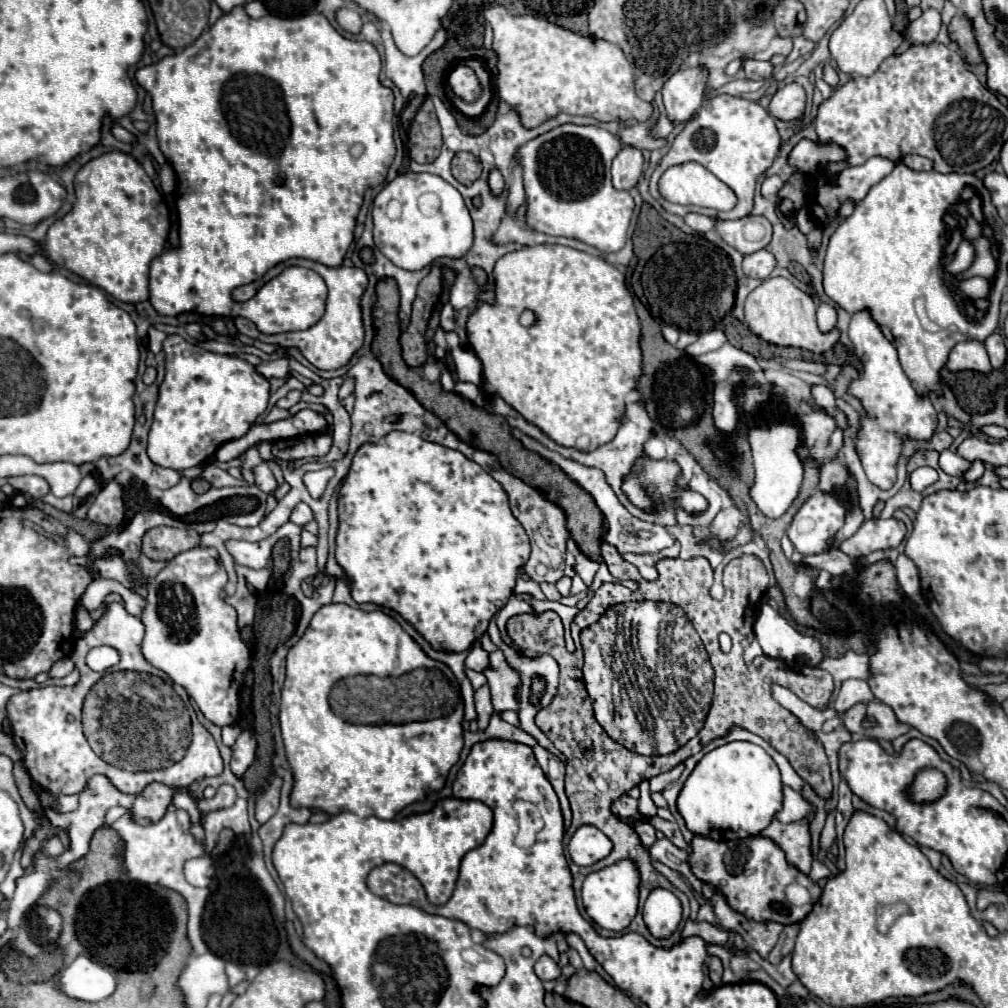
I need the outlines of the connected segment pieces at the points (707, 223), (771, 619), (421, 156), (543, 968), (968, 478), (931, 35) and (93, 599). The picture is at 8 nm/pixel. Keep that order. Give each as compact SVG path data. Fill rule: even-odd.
M695 214L695 216L683 216L685 224L691 226L695 232L709 232L715 228L715 220L707 218L707 216L701 216L701 214Z
M767 602L761 604L759 614L753 624L753 632L763 652L771 658L795 660L797 656L805 656L809 664L819 664L823 660L821 644L797 632L777 610L773 610Z
M429 98L421 104L421 110L417 110L417 116L411 122L409 132L409 156L411 160L425 164L433 162L439 156L441 150L441 128L435 118L435 108Z
M541 956L535 964L535 974L541 980L555 980L559 976L559 966L557 962L553 962L549 956Z
M973 462L973 464L971 464L971 468L961 476L961 480L963 480L963 482L975 482L977 478L981 478L983 470L985 470L983 462Z
M925 10L905 30L905 36L915 44L931 44L941 28L941 14L937 10Z
M95 576L95 578L93 578L93 582L87 586L85 594L81 596L83 608L87 608L87 610L91 612L91 610L95 610L95 608L103 606L105 596L107 596L107 594L111 594L111 592L117 592L119 588L121 588L121 584L119 584L119 582Z

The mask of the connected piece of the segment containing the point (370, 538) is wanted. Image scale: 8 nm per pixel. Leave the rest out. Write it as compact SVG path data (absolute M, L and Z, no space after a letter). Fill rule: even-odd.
M389 432L385 444L371 444L367 442L357 450L353 456L349 474L343 480L343 486L339 490L339 532L337 532L337 550L335 560L343 568L343 572L349 576L349 588L351 596L357 604L377 604L383 608L389 608L397 612L405 622L409 622L435 650L443 652L465 652L471 648L471 644L487 632L489 620L505 606L509 596L513 594L515 580L519 570L525 566L529 558L529 538L523 530L523 526L517 522L517 518L511 514L509 498L505 490L501 490L501 484L495 482L481 466L477 466L473 460L465 458L461 452L433 444L423 440L417 434L409 432Z

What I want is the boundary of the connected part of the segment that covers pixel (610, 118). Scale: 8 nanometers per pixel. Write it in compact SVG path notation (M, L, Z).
M503 6L465 12L465 20L479 20L479 18L489 22L493 28L493 52L497 56L497 76L495 76L497 96L519 114L521 126L525 126L527 130L537 128L539 124L557 116L559 112L573 116L591 116L599 122L623 122L629 118L645 122L651 118L653 104L643 102L635 94L633 68L617 44L593 36L575 34L543 18L511 16Z

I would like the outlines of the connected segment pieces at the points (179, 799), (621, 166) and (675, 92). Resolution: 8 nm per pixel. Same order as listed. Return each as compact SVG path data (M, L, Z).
M177 790L173 794L173 802L171 802L175 808L183 808L187 812L191 812L191 816L197 820L199 818L199 812L197 812L197 806L195 806L195 798L187 792L187 790Z
M623 148L613 160L613 186L617 190L635 188L639 176L643 172L643 154L637 148Z
M681 68L663 86L663 102L667 116L673 124L689 122L705 96L707 70L705 68Z

